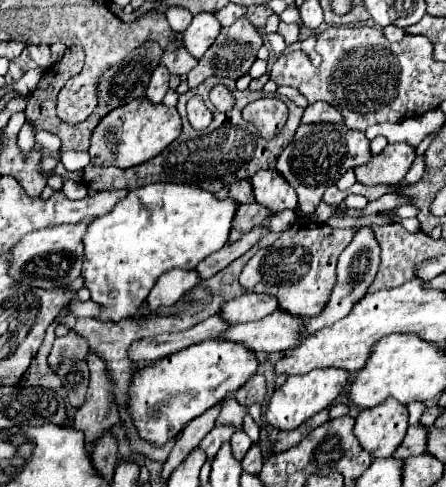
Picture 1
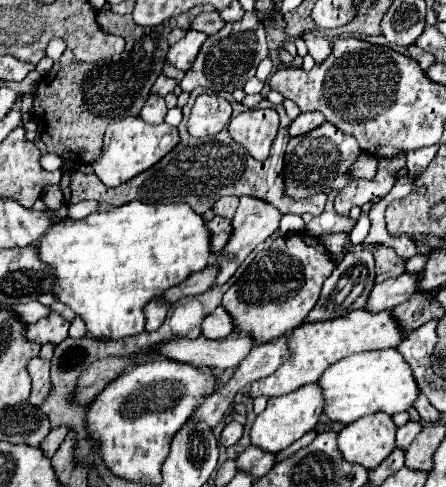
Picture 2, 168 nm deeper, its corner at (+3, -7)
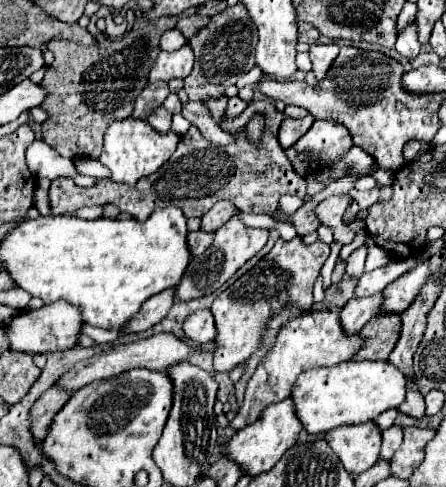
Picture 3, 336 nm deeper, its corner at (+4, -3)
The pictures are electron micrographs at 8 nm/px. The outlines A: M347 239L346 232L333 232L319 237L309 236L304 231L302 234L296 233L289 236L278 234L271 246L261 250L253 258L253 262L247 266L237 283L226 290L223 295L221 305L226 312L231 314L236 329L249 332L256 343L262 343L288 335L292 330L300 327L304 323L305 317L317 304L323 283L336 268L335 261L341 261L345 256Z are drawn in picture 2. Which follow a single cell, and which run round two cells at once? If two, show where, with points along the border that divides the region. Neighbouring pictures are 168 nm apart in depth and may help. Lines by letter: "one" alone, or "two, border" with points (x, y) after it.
A: two, border (319, 237), (318, 239), (334, 261)

